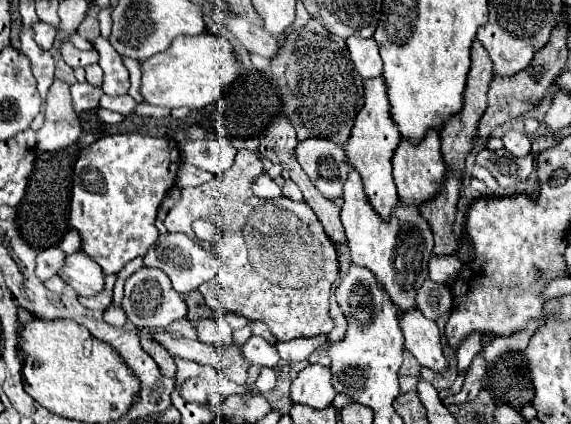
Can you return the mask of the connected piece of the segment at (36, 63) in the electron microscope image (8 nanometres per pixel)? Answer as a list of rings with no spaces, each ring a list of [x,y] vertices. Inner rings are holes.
[[[23,28],[21,34],[19,34],[19,50],[29,58],[33,76],[37,78],[37,88],[39,88],[41,96],[45,98],[45,96],[47,96],[47,90],[49,90],[49,84],[53,82],[55,64],[53,64],[51,52],[43,50],[43,48],[35,42],[33,36],[35,36],[35,34],[33,34],[31,28]]]

